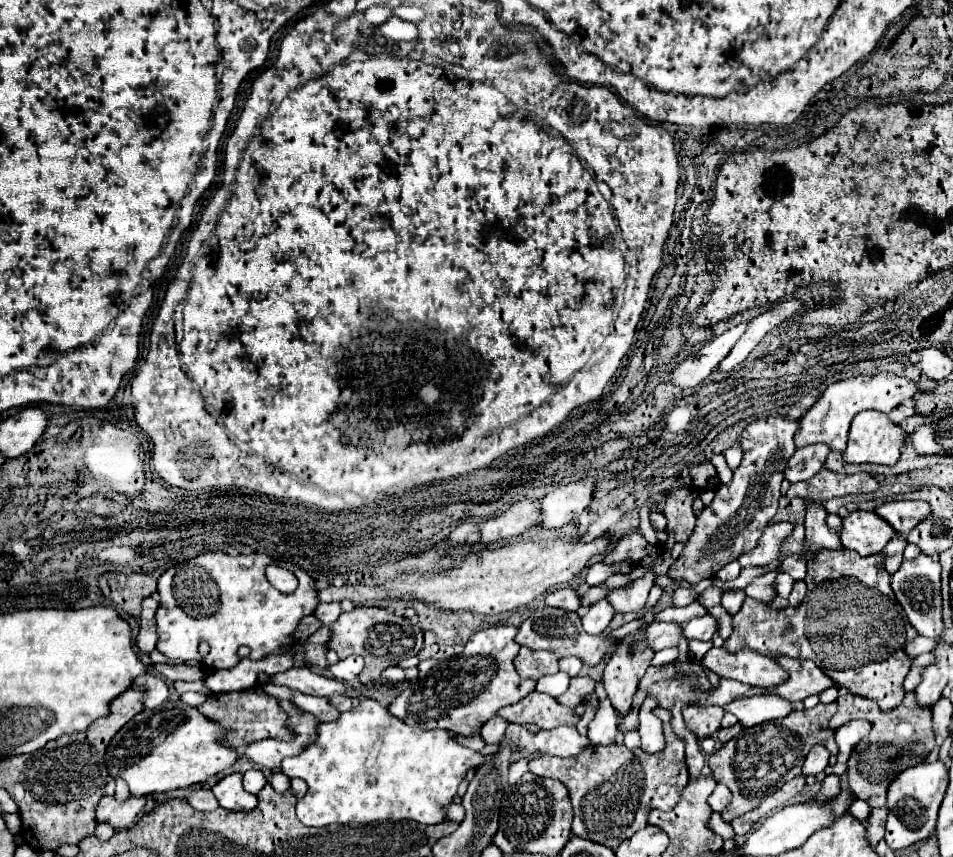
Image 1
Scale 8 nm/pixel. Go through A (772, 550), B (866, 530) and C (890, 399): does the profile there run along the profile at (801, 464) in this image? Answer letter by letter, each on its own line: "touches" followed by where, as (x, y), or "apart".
A: apart
B: apart
C: touches (815, 443)

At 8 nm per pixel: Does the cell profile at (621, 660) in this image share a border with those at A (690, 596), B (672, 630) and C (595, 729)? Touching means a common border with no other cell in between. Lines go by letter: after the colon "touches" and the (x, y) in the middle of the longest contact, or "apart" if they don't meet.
A: touches (671, 598)
B: touches (646, 638)
C: touches (611, 705)

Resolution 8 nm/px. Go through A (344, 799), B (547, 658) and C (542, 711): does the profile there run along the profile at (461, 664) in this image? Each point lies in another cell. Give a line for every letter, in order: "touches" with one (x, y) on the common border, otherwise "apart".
A: touches (418, 726)
B: touches (517, 671)
C: touches (514, 702)

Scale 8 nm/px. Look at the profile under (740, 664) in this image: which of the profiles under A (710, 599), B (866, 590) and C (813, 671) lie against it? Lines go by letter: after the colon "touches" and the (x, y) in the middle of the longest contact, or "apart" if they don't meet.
A: apart
B: touches (750, 649)
C: touches (784, 669)

